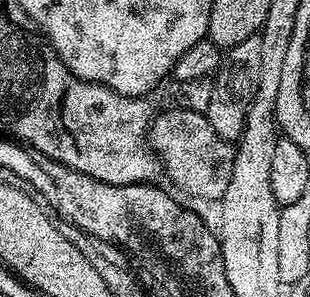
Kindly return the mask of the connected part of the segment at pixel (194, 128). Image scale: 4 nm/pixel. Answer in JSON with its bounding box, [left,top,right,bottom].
[148,108,236,203]

